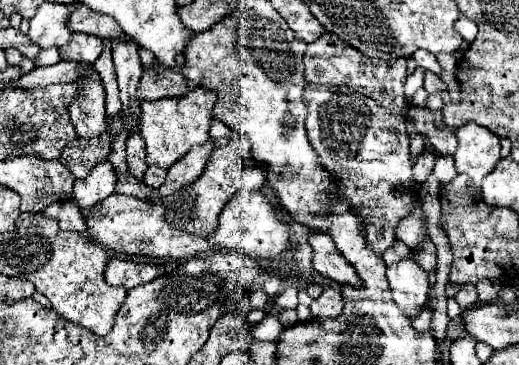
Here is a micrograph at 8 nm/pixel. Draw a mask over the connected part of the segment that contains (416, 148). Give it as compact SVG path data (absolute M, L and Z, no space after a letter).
M410 133L410 155L412 155L412 165L416 163L416 157L424 151L424 147L430 147L426 137L418 135L418 133Z

